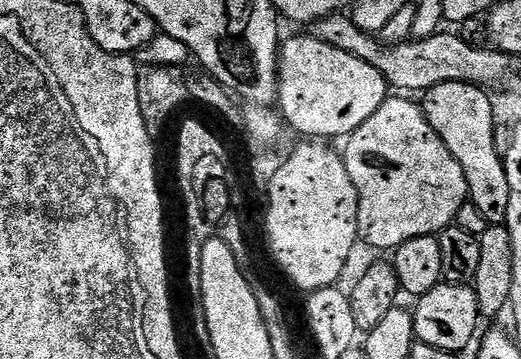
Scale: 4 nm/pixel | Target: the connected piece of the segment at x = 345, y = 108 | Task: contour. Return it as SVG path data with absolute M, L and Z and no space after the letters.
M313 34L292 36L280 45L280 81L278 111L289 129L301 132L304 138L351 136L378 106L389 99L390 89L384 76L370 62L354 58Z

